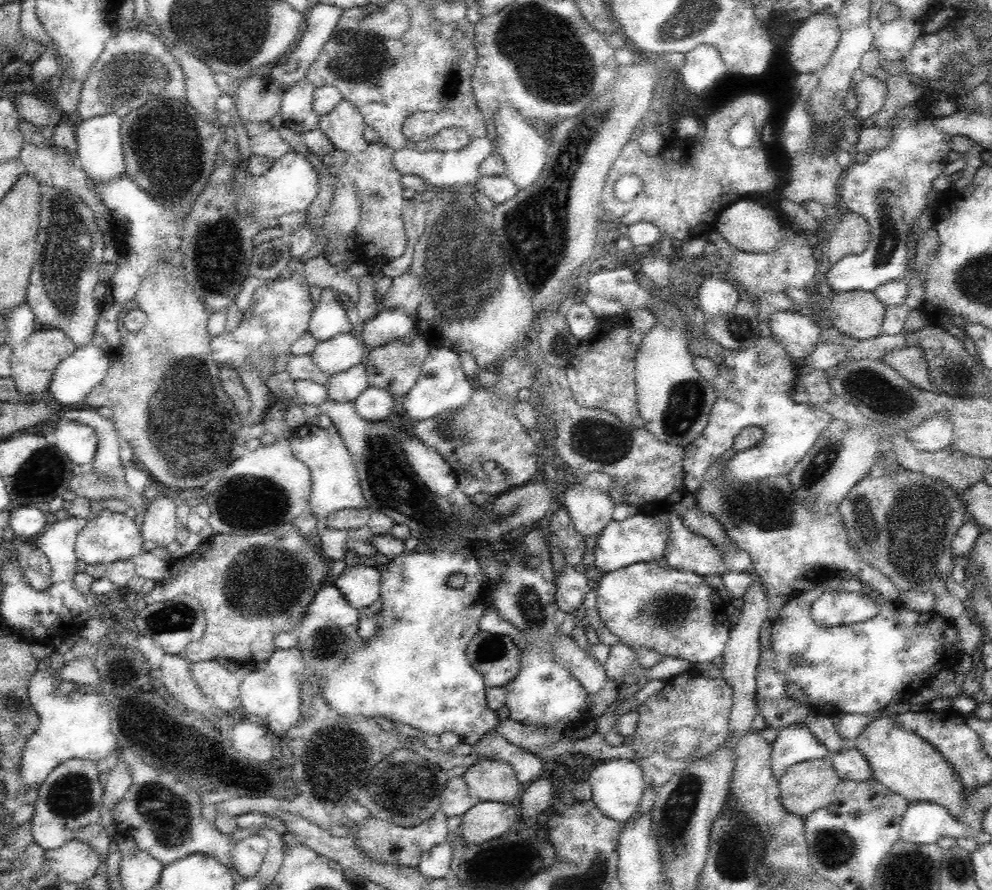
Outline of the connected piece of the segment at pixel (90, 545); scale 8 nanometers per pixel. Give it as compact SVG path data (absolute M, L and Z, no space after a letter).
M110 509L102 511L96 518L90 518L77 536L75 556L77 561L88 564L112 564L120 560L137 558L143 552L145 540L134 520L124 514L116 514Z

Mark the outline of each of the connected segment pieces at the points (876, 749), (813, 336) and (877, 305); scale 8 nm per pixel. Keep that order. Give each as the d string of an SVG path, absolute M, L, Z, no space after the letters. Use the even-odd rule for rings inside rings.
M891 712L869 722L857 739L856 748L868 759L873 777L903 796L908 802L931 802L944 808L948 814L960 819L965 805L964 788L955 768L940 751L918 734L898 727Z
M773 312L769 316L769 324L771 337L784 345L794 359L806 358L820 342L820 326L804 312Z
M865 290L835 292L828 309L833 326L842 334L862 340L881 333L885 306L874 292Z

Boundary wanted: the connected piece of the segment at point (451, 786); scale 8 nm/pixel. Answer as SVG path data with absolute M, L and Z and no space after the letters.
M452 776L441 794L440 810L448 816L462 816L472 806L479 803L477 797L472 796L467 789L463 777Z

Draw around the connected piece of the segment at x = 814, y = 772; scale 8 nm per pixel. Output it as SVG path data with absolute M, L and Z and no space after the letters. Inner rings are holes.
M832 752L824 758L792 765L779 778L779 793L784 808L792 814L807 817L814 810L827 807L833 799L836 785L841 781L833 765Z

